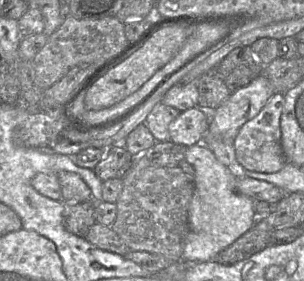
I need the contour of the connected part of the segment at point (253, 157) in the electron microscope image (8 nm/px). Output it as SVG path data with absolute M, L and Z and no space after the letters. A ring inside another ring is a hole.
M275 93L259 114L246 122L239 130L233 146L236 159L244 169L260 173L274 173L287 163L282 149L280 126L284 105L284 95Z

